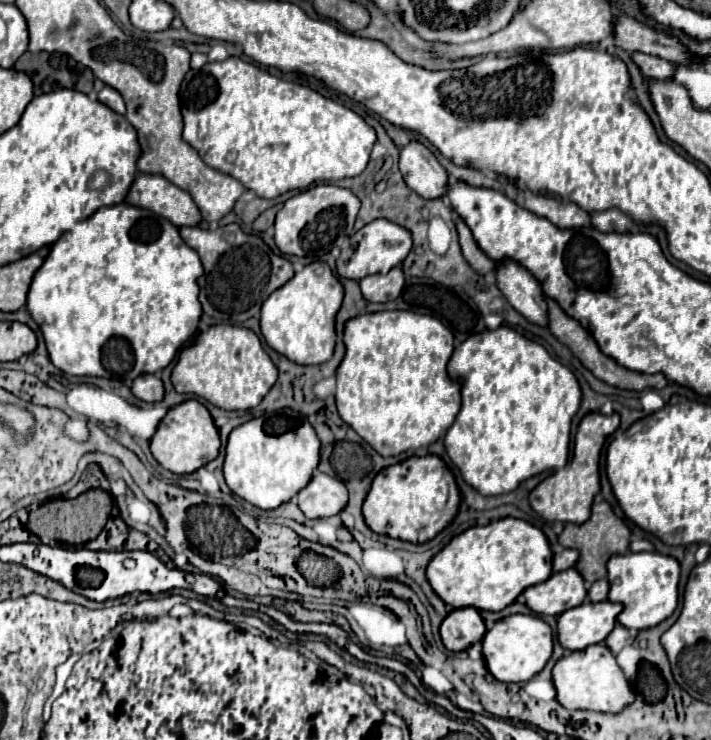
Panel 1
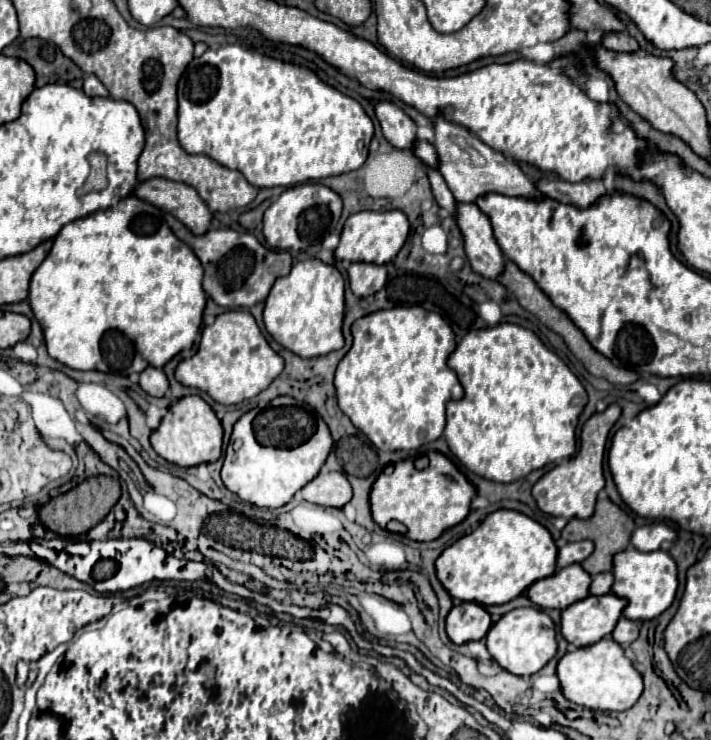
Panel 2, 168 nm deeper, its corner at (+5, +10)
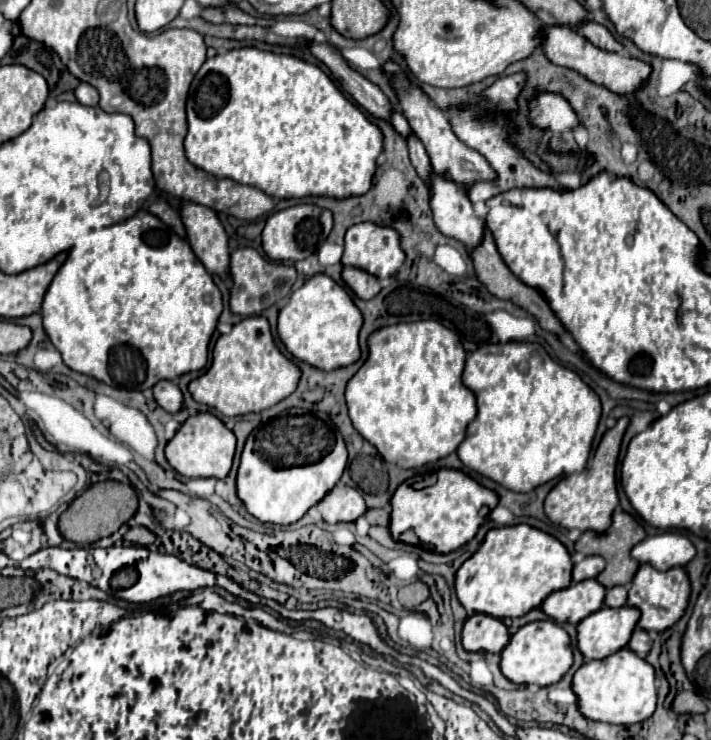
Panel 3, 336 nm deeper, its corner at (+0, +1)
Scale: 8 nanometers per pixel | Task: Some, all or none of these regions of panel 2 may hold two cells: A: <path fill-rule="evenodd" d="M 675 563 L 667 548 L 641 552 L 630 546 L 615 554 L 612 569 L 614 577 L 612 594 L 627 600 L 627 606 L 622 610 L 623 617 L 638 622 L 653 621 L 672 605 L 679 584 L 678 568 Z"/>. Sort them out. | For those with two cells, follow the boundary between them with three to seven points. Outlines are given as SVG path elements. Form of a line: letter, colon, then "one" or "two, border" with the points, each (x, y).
A: one

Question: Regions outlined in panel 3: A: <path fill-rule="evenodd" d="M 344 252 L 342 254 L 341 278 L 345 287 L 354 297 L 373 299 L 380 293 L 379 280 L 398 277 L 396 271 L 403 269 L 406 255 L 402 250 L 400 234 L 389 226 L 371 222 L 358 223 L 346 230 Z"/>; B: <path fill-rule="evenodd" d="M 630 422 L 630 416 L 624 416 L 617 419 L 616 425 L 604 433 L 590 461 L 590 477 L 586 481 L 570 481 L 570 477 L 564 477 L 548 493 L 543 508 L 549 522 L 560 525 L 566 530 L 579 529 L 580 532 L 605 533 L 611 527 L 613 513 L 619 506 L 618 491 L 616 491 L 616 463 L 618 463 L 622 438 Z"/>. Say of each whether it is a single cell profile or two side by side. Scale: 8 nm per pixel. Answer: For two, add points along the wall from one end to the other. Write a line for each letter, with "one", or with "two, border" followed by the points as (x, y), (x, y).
A: two, border (343, 266), (357, 266), (369, 272), (378, 280)
B: one

